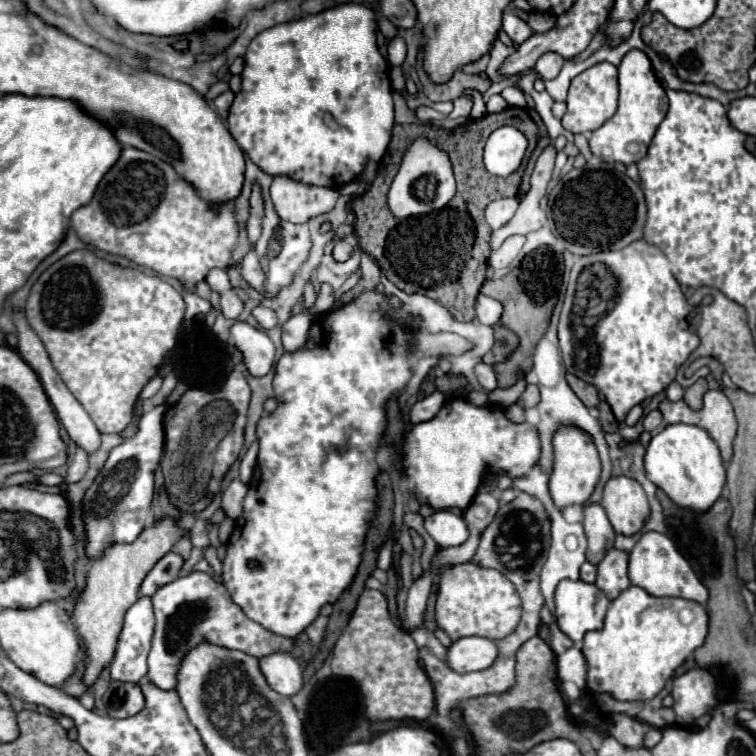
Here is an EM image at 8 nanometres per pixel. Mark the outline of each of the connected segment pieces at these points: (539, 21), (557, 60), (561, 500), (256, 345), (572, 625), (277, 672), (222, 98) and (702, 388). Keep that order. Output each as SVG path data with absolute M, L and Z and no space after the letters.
M533 12L529 16L529 26L535 30L535 32L547 32L553 24L555 24L555 16L549 16L549 14L541 14L541 12Z
M547 52L537 60L537 72L543 80L553 80L563 66L563 58L555 52Z
M559 426L559 430L553 434L553 454L555 462L549 478L549 490L557 508L563 510L569 504L585 504L601 476L601 462L591 434L577 426Z
M247 322L231 326L233 344L243 352L243 362L251 376L265 376L273 368L275 346L265 330L253 328Z
M561 580L555 590L555 618L559 628L573 640L583 640L585 632L599 630L609 608L609 598L583 580Z
M273 652L259 660L261 672L269 680L269 686L283 696L293 696L303 686L303 668L287 652Z
M227 90L227 92L219 94L219 96L213 100L213 108L215 108L215 112L219 114L221 120L227 118L227 110L229 110L229 104L233 102L233 96L235 96L235 94L233 94L231 90Z
M699 378L693 386L689 386L687 390L685 390L685 396L683 396L683 400L693 408L693 410L697 410L697 408L701 408L701 404L703 404L703 394L707 392L707 382L705 382L705 378Z

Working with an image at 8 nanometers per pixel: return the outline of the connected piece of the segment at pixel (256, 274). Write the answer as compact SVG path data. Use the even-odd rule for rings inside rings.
M255 248L249 250L241 264L239 264L239 270L241 270L241 276L247 284L251 284L255 290L263 290L263 272L261 272L261 266L259 266L259 260L257 260L257 254L255 254Z

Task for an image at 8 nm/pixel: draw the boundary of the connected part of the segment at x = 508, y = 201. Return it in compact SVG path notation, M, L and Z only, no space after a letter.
M497 198L497 200L489 202L487 208L485 208L485 220L487 220L487 224L493 230L505 226L513 218L517 206L519 206L517 198Z

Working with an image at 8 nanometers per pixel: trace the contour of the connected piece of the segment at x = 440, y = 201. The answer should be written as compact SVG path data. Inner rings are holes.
M419 138L413 142L413 146L405 152L401 168L389 188L389 208L397 218L407 216L419 216L425 212L439 210L447 206L447 202L455 196L455 178L451 172L449 158L445 152L437 150L427 140Z

